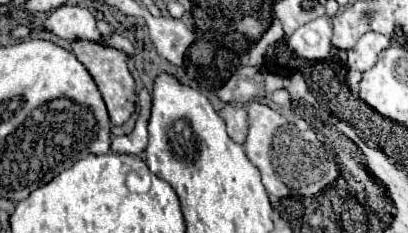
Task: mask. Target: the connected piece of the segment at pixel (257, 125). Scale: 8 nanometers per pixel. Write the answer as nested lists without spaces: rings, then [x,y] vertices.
[[[248,103],[248,137],[244,143],[248,159],[260,169],[266,191],[274,197],[314,197],[338,179],[338,165],[314,131],[300,131],[268,105]]]

